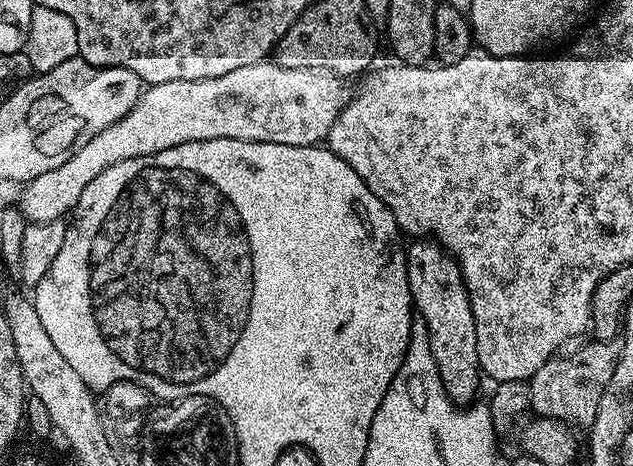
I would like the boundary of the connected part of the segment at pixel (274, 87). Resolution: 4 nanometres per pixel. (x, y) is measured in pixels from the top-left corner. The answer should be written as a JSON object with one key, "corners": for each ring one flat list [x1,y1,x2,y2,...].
{"corners":[[262,62,260,64,252,64,251,66,243,66,239,70,231,70,219,78,176,80,175,82,148,85,148,87,142,91,139,103,137,103,127,115,116,120,111,126,98,128,88,139,78,143,76,147,70,151,69,155,62,159,59,167,47,170,47,174,39,174,33,180,28,181,28,183,24,185,25,193,21,196,19,211,21,215,25,217,26,221,31,224,42,224,43,222,51,222,52,220,68,217,70,213,76,209,79,198,83,194,83,190,87,190,87,186,91,186,91,182,95,182,95,178,99,178,99,174,103,174,103,170,107,170,111,166,115,166,124,160,139,158,140,156,150,156,159,150,167,150,171,146,179,146,187,142,199,142,200,140,210,140,211,138,239,138,240,140,250,140,251,142,275,142,276,144,286,144,287,146,320,145,317,143,319,143,320,140,322,143,322,141,328,137,331,126,337,120,338,114,341,113,343,107,343,99,341,100,341,84,342,81,334,76,332,72,322,72,320,70,287,70,286,68,280,68,276,62]]}

